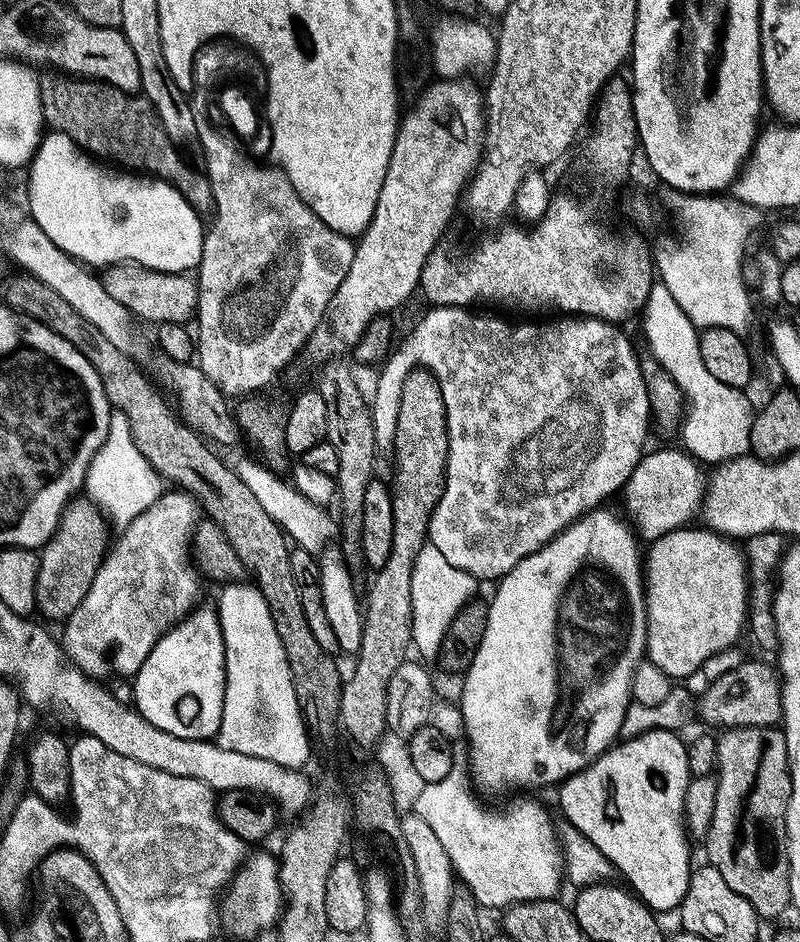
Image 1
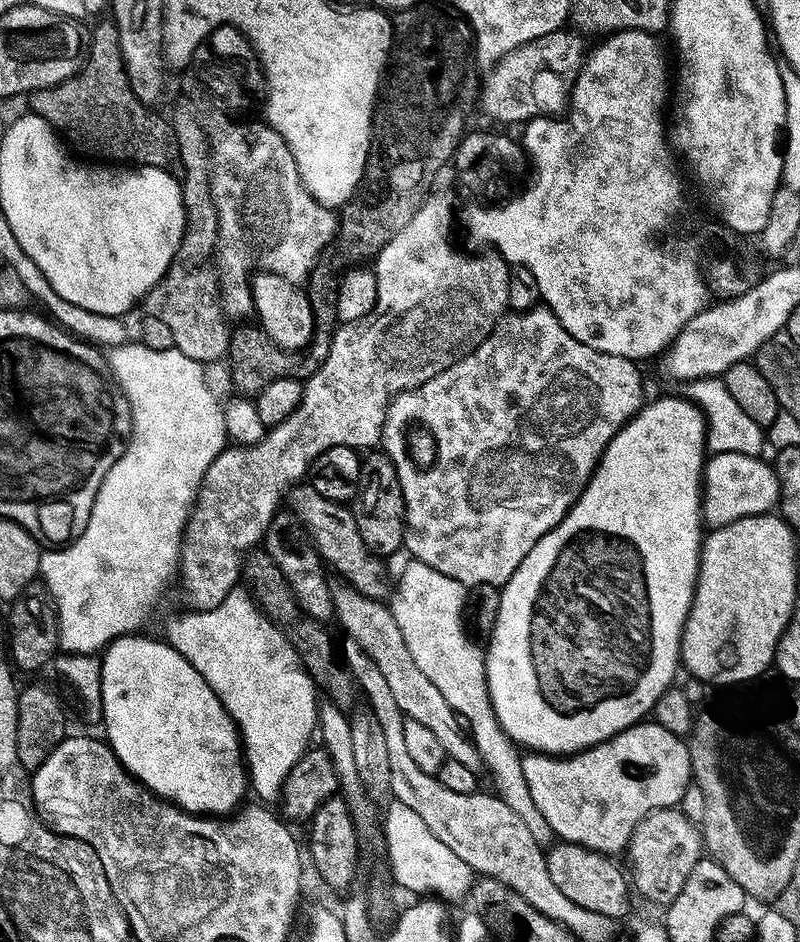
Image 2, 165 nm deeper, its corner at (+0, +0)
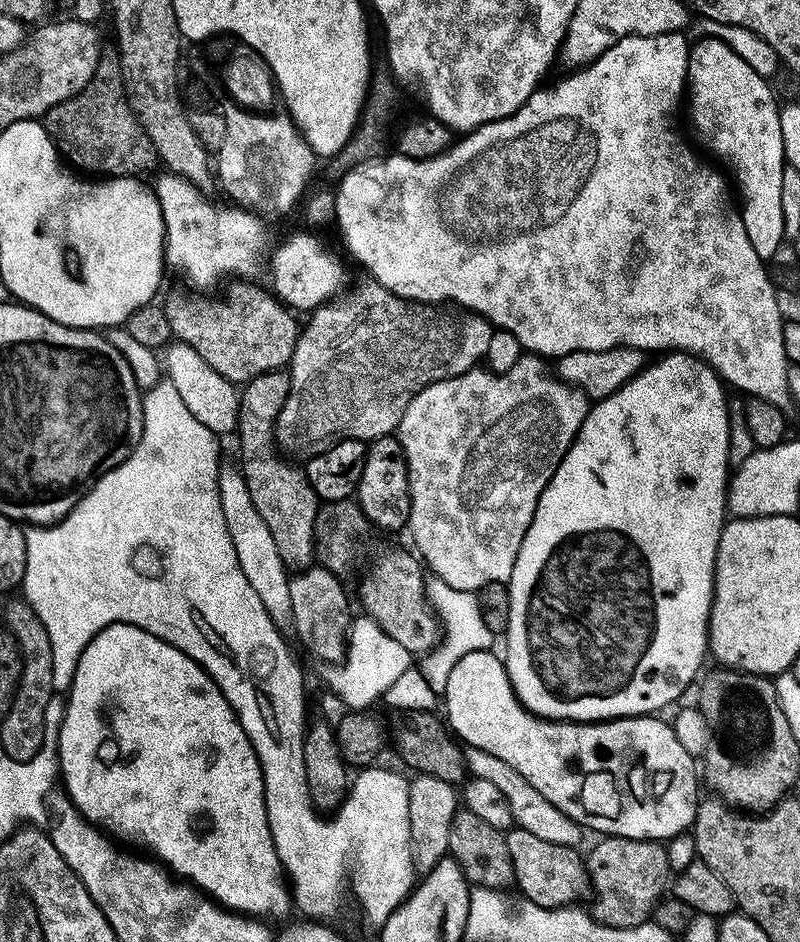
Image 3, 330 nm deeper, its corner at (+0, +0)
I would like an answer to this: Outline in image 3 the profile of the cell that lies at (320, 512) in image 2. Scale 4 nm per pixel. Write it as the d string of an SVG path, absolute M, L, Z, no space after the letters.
M392 550L385 554L384 560L378 560L373 564L368 574L368 580L360 586L360 602L363 608L361 611L377 622L390 638L406 648L412 656L424 656L440 643L442 629L425 594L427 580L425 567L415 553L409 552Z

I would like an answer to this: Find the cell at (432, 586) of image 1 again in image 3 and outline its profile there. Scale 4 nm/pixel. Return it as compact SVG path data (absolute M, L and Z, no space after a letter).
M429 575L425 582L425 594L433 613L439 620L442 639L436 648L419 661L421 664L418 664L418 670L426 678L426 682L430 682L430 690L443 694L446 682L450 678L450 670L454 670L458 658L466 658L466 654L489 651L493 647L494 637L486 622L482 622L476 593L454 590L454 586L446 586L442 578Z

